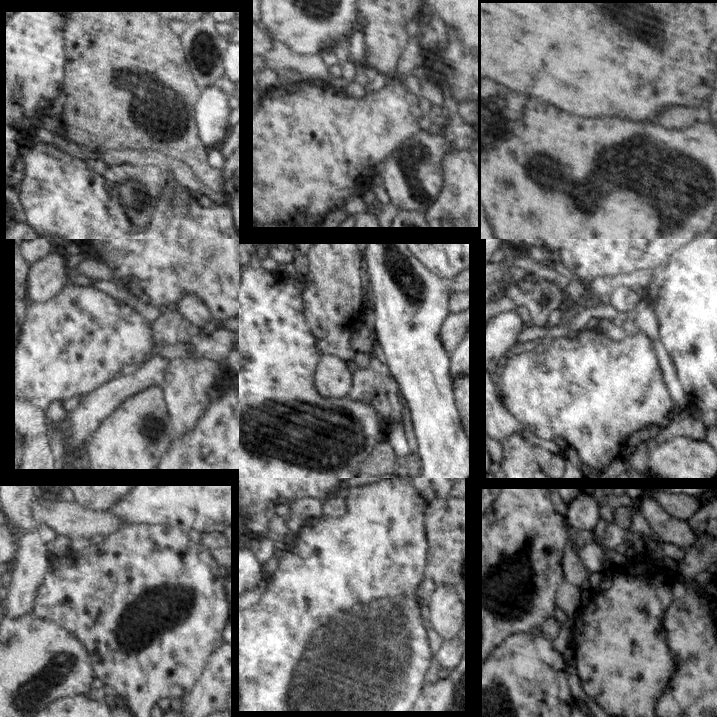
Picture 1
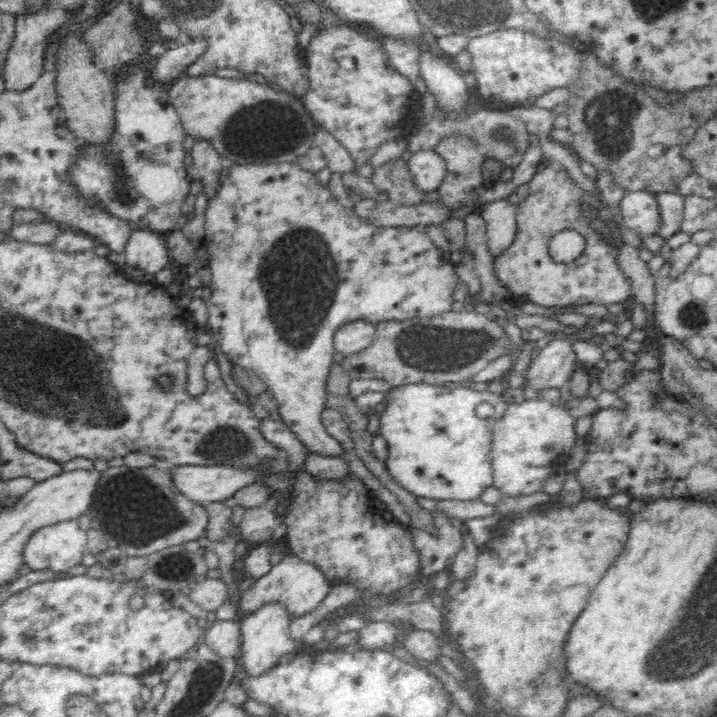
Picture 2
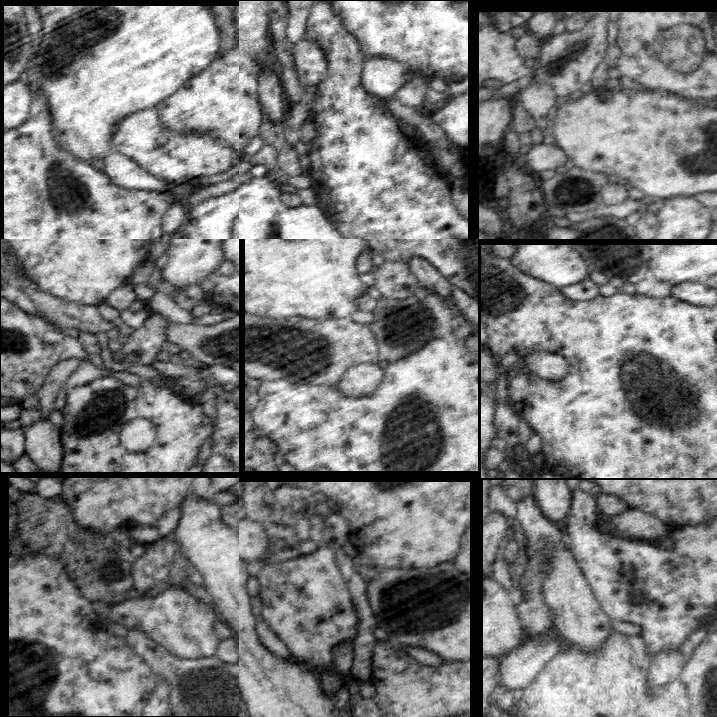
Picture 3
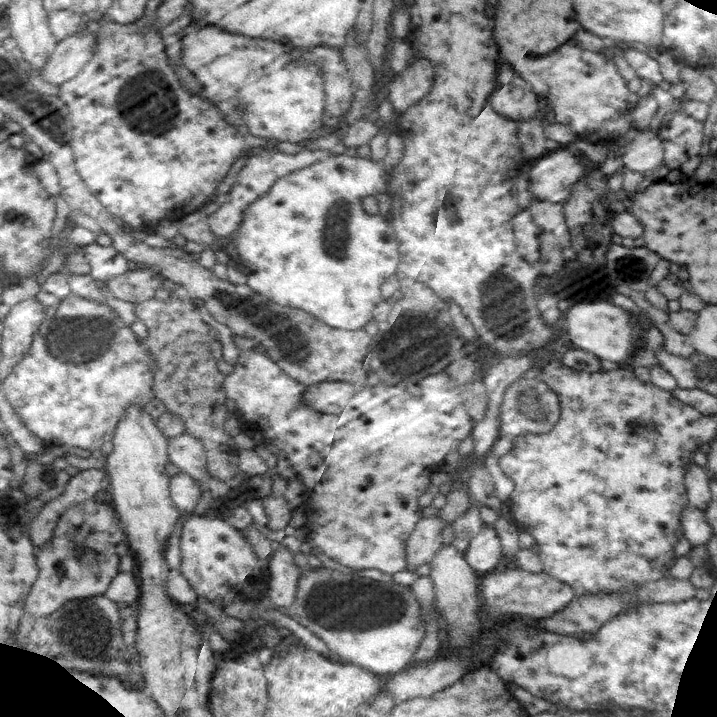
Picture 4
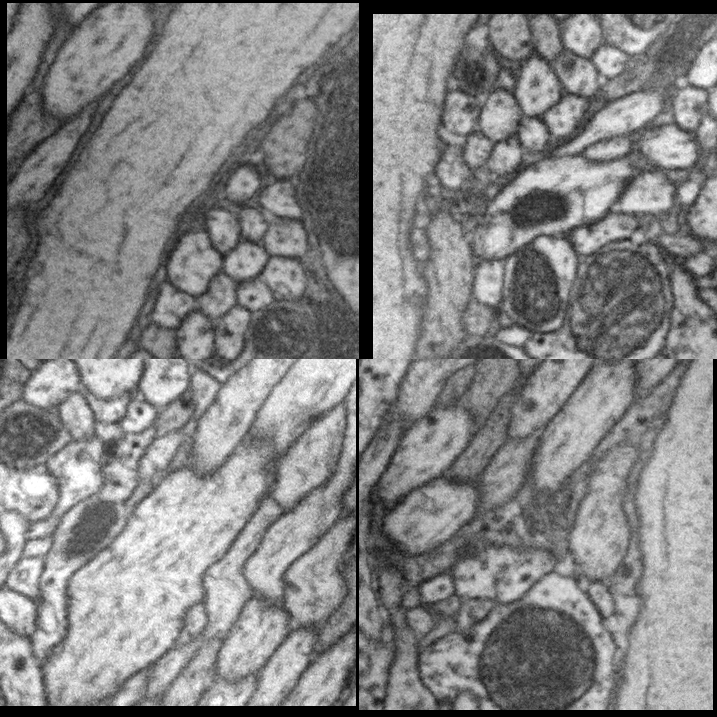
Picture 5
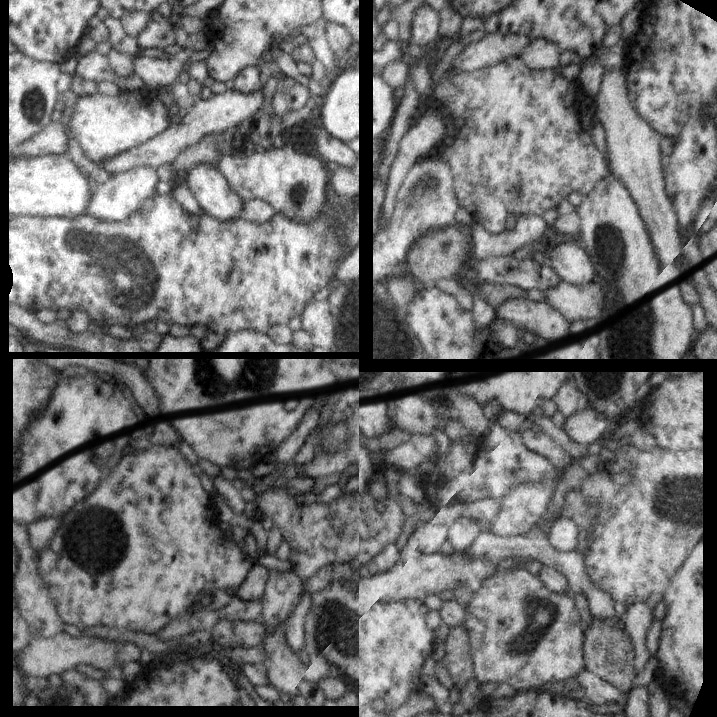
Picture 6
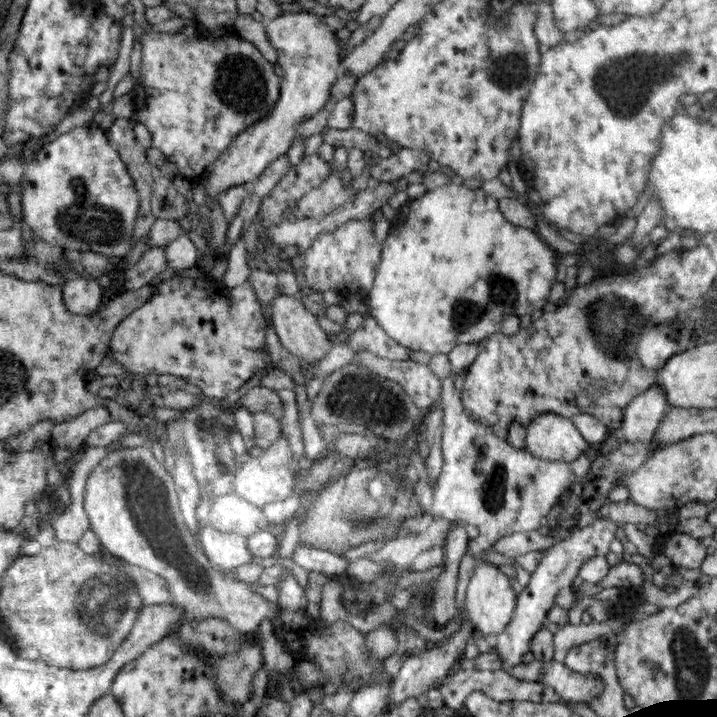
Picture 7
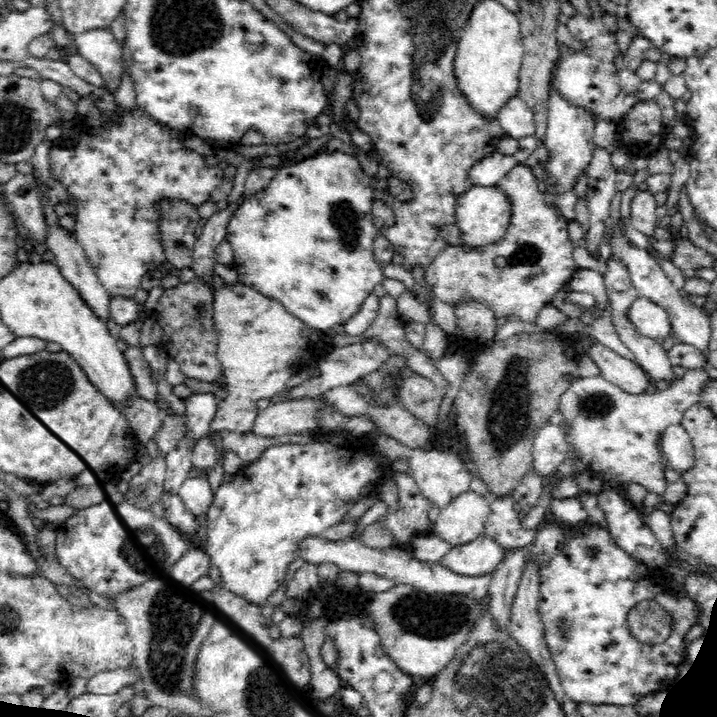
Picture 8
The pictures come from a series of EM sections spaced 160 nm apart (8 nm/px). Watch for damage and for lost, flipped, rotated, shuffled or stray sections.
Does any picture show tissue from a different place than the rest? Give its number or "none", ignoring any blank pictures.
5

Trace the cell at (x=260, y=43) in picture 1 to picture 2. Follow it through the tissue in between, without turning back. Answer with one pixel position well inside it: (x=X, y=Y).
(x=670, y=204)

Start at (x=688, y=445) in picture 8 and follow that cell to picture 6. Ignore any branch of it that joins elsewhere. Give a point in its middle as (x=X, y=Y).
(x=541, y=52)

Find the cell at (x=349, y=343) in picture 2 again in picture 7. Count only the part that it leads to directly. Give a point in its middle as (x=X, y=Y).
(x=298, y=332)

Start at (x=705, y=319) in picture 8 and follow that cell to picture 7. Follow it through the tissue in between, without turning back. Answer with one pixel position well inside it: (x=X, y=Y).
(x=556, y=570)

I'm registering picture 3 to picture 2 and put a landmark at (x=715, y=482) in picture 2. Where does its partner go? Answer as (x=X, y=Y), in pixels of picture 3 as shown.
(x=27, y=192)

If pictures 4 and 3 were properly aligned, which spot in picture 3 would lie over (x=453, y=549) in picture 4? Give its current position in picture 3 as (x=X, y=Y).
(x=521, y=512)

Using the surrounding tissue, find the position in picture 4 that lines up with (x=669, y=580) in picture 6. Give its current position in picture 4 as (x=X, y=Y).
(x=134, y=694)

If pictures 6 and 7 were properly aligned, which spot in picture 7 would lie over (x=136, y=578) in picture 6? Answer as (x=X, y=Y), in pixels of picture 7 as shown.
(x=453, y=50)

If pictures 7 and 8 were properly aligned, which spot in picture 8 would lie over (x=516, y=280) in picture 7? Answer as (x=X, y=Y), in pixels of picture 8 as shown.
(x=333, y=188)

